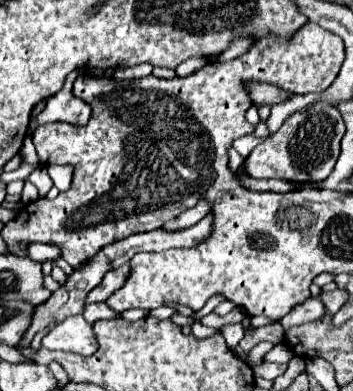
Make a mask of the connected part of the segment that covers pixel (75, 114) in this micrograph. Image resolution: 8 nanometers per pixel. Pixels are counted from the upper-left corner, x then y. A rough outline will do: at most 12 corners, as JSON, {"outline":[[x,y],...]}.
{"outline":[[78,70],[48,98],[30,130],[46,122],[84,126],[91,106],[72,94]]}

